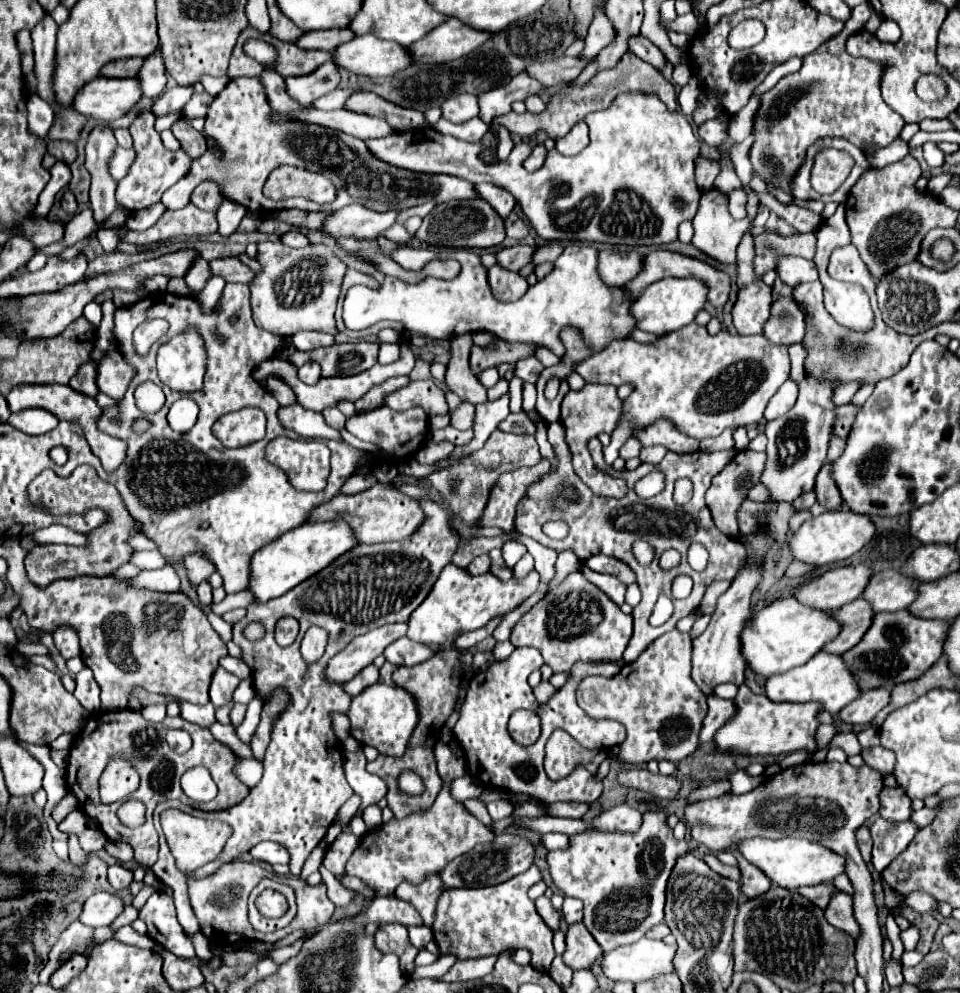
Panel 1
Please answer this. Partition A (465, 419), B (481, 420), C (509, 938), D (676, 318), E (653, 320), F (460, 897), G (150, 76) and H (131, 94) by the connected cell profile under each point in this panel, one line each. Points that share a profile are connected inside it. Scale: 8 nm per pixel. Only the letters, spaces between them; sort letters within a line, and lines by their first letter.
A
B
C F
D E
G
H

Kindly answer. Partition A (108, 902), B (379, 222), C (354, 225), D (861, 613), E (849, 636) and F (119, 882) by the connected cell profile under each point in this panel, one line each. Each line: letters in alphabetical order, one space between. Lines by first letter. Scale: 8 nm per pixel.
A
B C
D E
F

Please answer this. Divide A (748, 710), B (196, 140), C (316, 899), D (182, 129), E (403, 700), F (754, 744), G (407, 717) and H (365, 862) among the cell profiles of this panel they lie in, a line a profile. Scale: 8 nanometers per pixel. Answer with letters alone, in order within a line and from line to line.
A F
B D
C
E G
H

